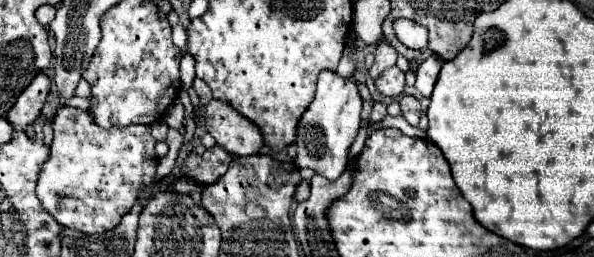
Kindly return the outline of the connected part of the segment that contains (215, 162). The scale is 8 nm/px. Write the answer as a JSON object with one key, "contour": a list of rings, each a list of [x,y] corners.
{"contour":[[[214,146],[214,148],[206,150],[204,156],[190,154],[184,160],[184,166],[182,166],[180,174],[190,176],[190,178],[198,180],[200,184],[212,184],[222,174],[226,174],[226,170],[230,168],[230,162],[234,162],[234,158],[238,158],[238,156],[222,150],[220,146]]]}

